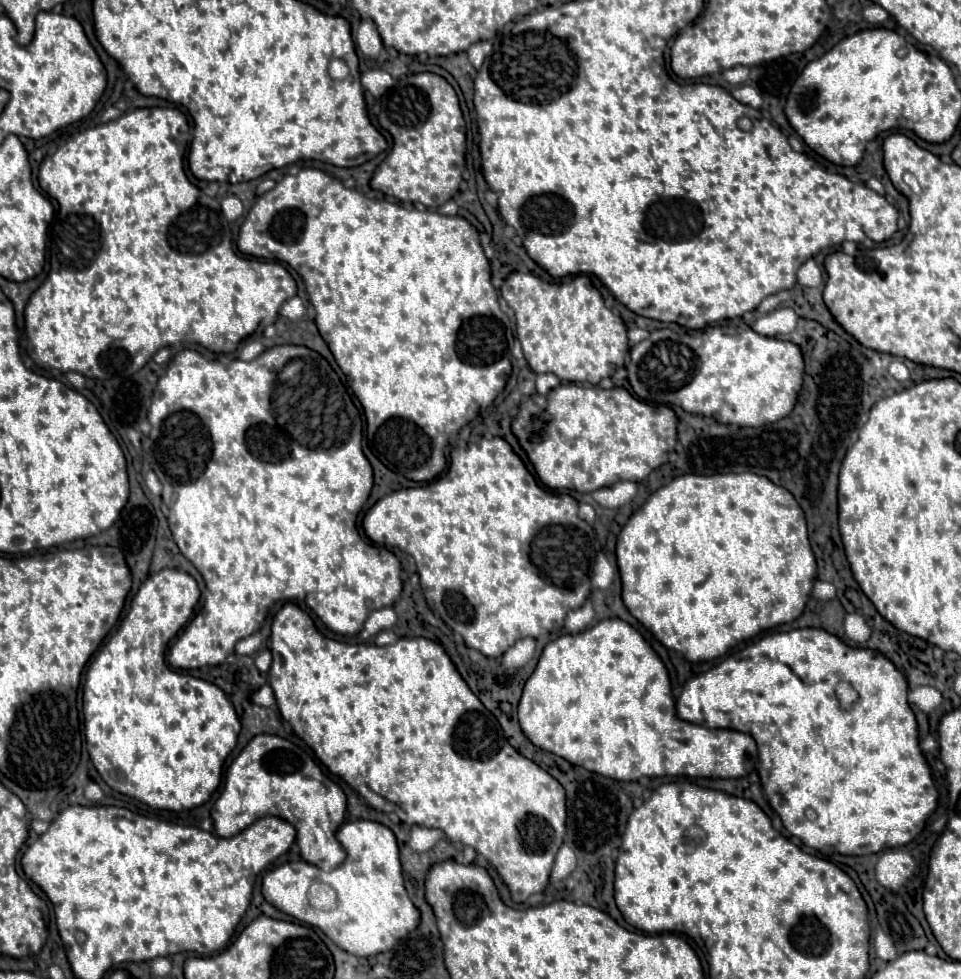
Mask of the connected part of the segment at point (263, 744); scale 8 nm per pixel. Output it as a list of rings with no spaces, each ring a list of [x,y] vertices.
[[[272,734],[252,738],[232,762],[226,772],[224,790],[212,808],[212,820],[216,834],[230,838],[248,828],[254,818],[266,814],[280,816],[296,826],[296,842],[306,862],[320,870],[334,870],[344,862],[346,852],[336,840],[336,830],[346,814],[344,790],[322,772],[320,764],[308,750]]]

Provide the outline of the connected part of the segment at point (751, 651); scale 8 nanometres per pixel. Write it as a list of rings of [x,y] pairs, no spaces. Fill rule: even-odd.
[[[800,628],[800,630],[790,630],[790,632],[778,632],[778,634],[770,634],[764,636],[756,642],[750,642],[742,648],[738,648],[736,652],[732,652],[730,656],[726,656],[720,664],[712,666],[708,672],[692,678],[686,686],[684,692],[680,694],[678,702],[678,716],[682,720],[700,724],[700,726],[708,726],[708,728],[734,728],[746,734],[752,734],[756,744],[758,744],[758,756],[760,756],[760,764],[758,764],[758,772],[760,772],[760,780],[762,780],[762,788],[770,800],[770,806],[780,814],[786,830],[792,836],[798,836],[806,846],[824,852],[824,854],[854,854],[854,856],[862,856],[862,854],[874,854],[886,848],[898,848],[908,844],[910,840],[914,840],[926,826],[928,816],[936,810],[938,806],[938,790],[934,786],[934,778],[932,778],[932,770],[922,754],[920,748],[920,740],[918,740],[918,722],[916,716],[908,704],[908,680],[904,676],[902,670],[898,670],[884,654],[870,650],[870,648],[854,648],[844,644],[840,638],[828,634],[826,630],[820,628]],[[838,682],[852,682],[854,690],[858,692],[858,700],[852,704],[852,708],[844,710],[838,706],[838,698],[834,694],[834,688],[838,686]]]

